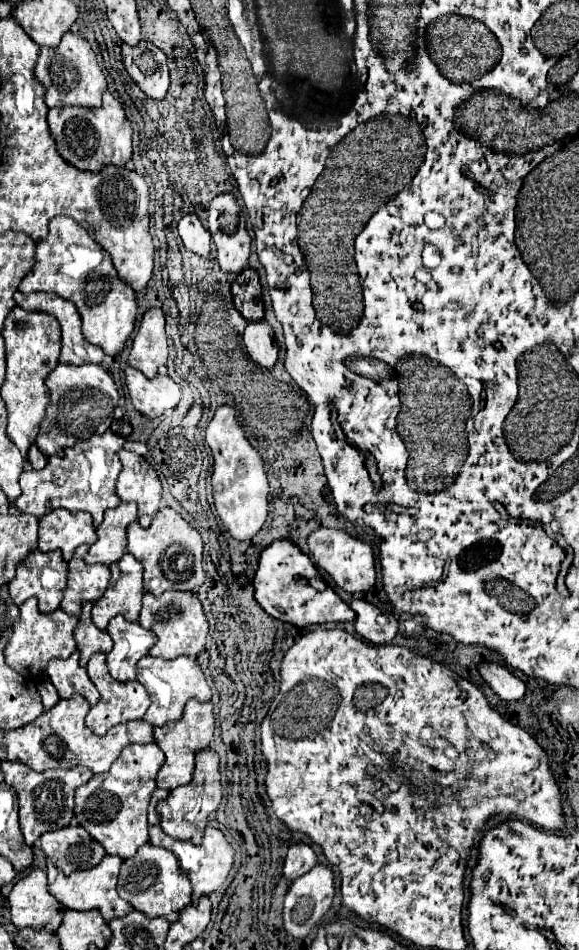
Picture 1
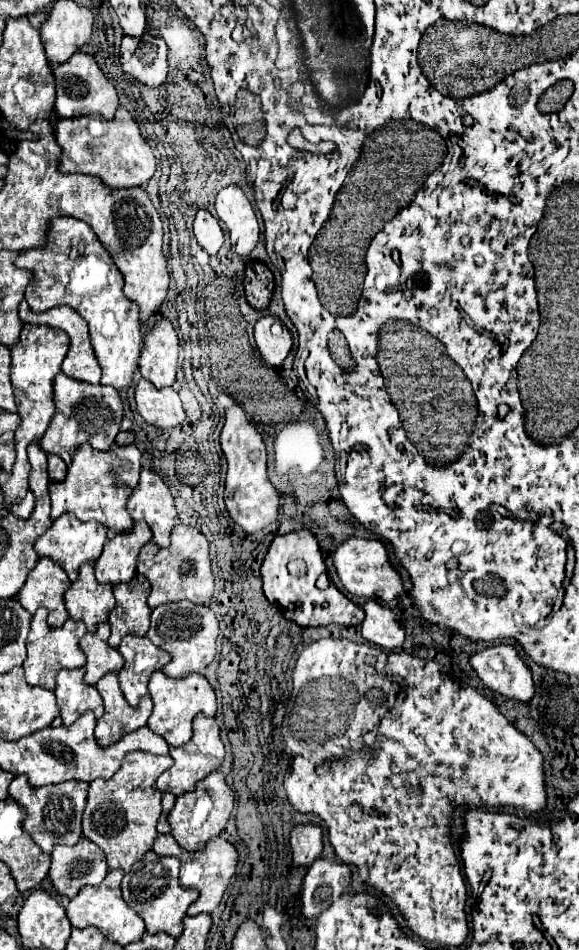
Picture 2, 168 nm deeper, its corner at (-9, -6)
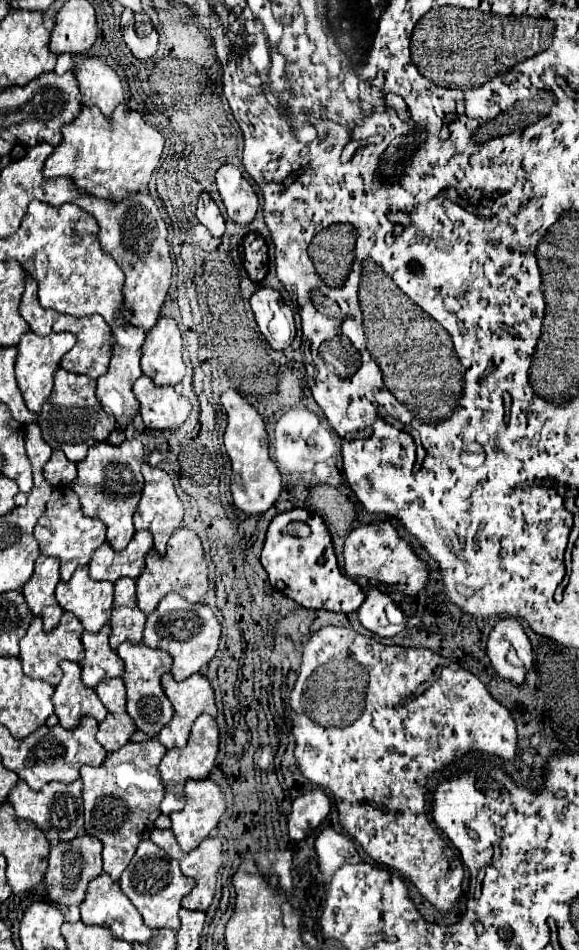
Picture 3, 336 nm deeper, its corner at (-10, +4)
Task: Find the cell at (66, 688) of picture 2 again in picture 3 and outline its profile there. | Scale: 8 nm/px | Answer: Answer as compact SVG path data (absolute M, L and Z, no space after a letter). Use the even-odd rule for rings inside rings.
M61 662L63 680L55 688L53 694L53 706L55 716L59 718L59 724L67 730L77 728L79 720L83 716L93 716L97 722L101 722L107 714L105 706L97 698L93 688L83 686L81 682L81 668L77 662Z

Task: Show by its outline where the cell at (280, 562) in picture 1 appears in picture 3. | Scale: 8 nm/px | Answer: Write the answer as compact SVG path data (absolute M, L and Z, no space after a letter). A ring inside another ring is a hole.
M293 508L293 510L281 512L271 520L271 524L267 528L263 552L261 552L261 564L269 574L271 586L275 586L285 596L293 598L297 604L301 604L305 608L315 608L315 610L323 608L329 612L349 614L349 612L355 612L361 606L361 602L365 600L361 586L355 580L351 580L349 576L341 574L341 570L337 566L331 534L329 534L323 518L319 514L313 514L309 518L309 512L305 508ZM295 520L309 524L311 534L307 538L291 536L285 532L285 526Z

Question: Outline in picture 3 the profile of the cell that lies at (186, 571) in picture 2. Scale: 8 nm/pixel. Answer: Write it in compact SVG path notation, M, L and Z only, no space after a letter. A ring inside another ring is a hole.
M179 528L167 542L167 554L159 556L155 550L147 554L147 564L137 578L137 606L141 612L151 614L157 606L157 602L167 594L167 592L177 592L189 602L203 602L203 594L207 592L209 586L209 572L207 572L207 562L203 558L203 546L199 536L193 530Z

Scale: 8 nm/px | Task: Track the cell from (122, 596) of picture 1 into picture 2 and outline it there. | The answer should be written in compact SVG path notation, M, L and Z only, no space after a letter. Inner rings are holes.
M136 574L132 582L114 584L114 598L116 606L110 612L110 626L112 636L110 644L116 648L126 634L146 634L150 624L150 606L146 604L150 592L150 582L142 574Z

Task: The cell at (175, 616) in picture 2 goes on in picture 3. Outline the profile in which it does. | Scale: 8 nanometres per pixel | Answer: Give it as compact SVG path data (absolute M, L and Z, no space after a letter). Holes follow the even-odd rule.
M171 592L171 594L165 594L157 604L155 612L147 616L143 644L149 648L165 650L173 658L173 668L171 668L173 678L185 680L213 660L217 652L219 636L221 636L219 620L207 604L191 604L179 594Z

